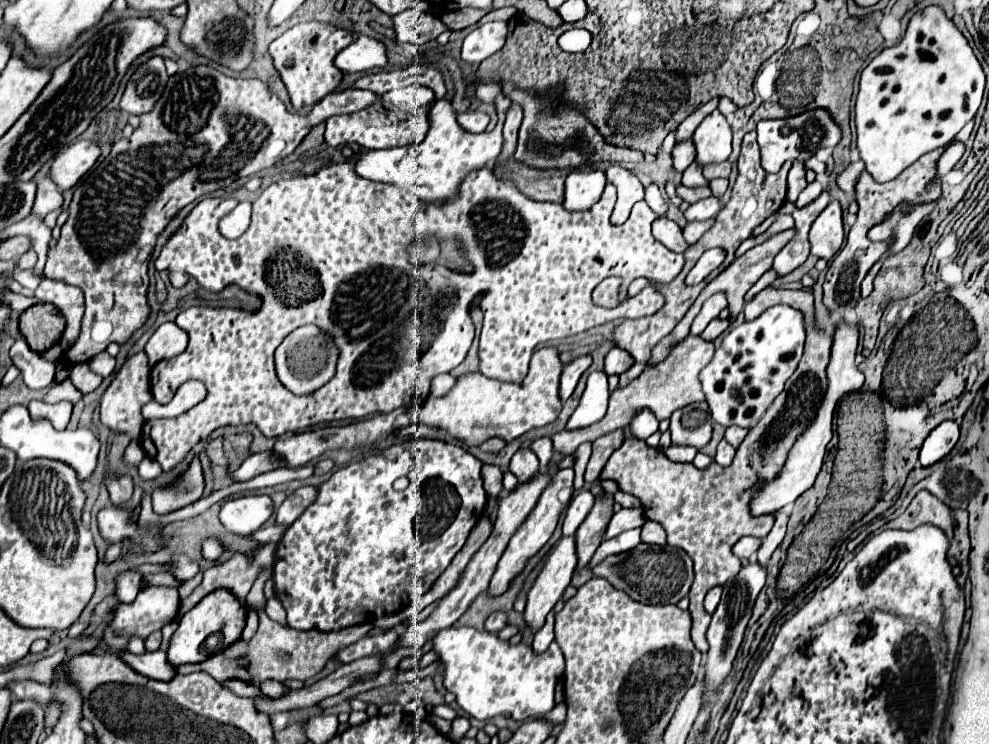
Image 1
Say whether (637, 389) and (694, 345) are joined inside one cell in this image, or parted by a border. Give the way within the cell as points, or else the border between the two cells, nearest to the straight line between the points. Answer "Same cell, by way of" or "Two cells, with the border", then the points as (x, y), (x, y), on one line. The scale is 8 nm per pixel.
Same cell, by way of (674, 379)

